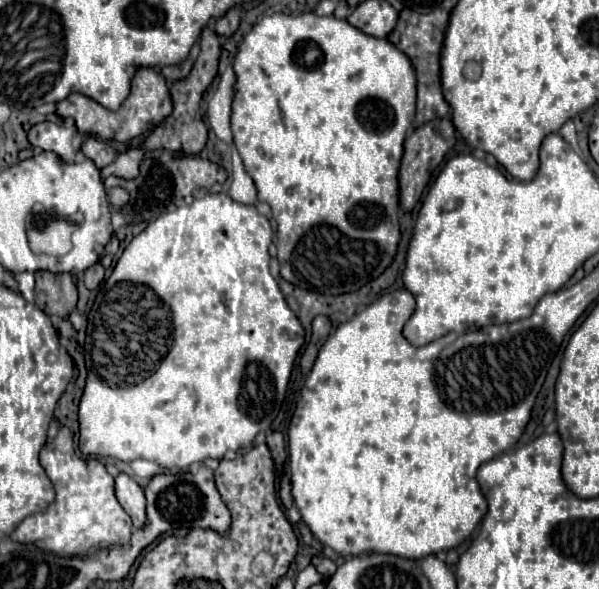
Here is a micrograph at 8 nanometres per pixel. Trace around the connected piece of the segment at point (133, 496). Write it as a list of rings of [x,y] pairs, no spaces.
[[[120,473],[116,477],[116,497],[124,511],[130,515],[134,531],[146,525],[146,497],[142,487],[132,481],[128,475]]]

